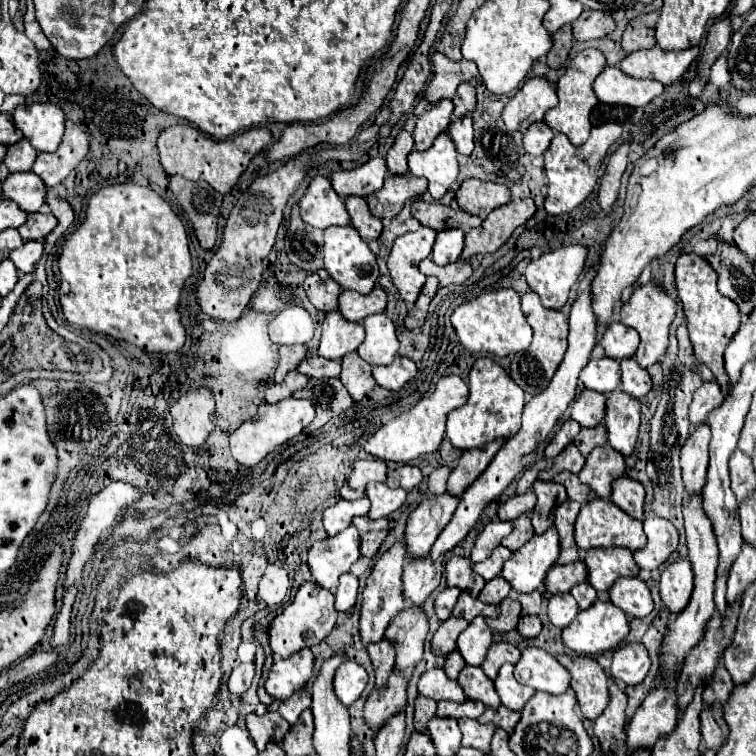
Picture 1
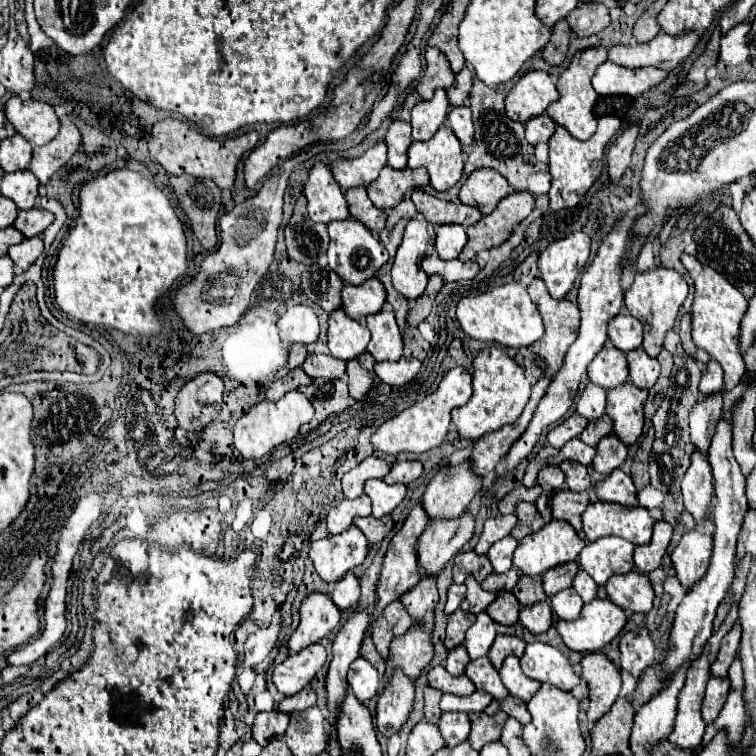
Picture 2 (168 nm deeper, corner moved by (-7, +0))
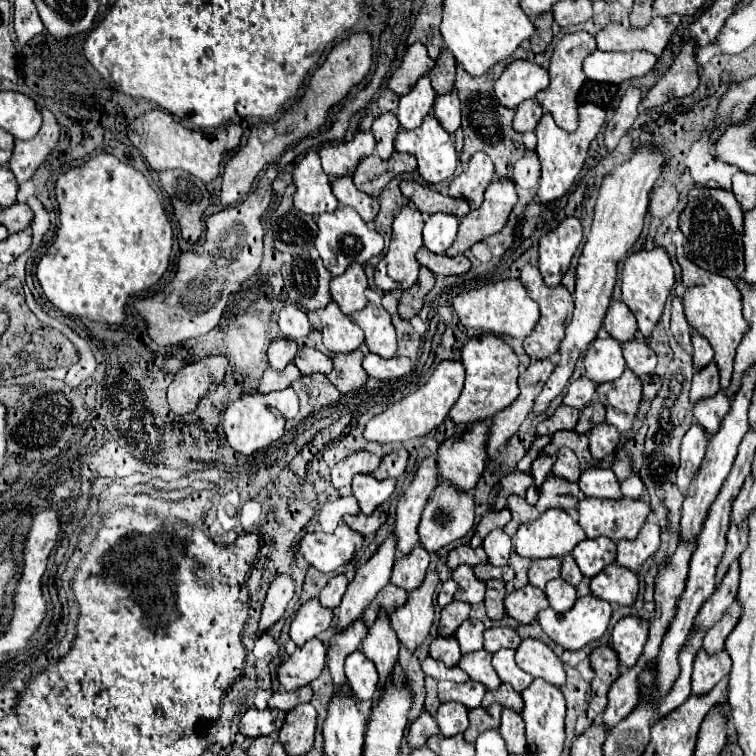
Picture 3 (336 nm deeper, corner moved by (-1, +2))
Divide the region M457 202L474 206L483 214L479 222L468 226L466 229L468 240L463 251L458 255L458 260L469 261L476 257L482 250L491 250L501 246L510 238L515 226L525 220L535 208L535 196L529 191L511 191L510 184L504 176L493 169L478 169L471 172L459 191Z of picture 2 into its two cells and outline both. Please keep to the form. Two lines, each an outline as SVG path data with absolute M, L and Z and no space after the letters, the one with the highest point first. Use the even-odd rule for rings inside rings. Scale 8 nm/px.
M478 169L466 178L458 193L457 202L474 206L483 215L488 215L509 193L510 184L499 172L493 169Z
M511 191L491 214L466 229L468 240L458 260L469 261L482 250L501 246L510 238L515 226L525 220L535 208L536 197L529 191Z

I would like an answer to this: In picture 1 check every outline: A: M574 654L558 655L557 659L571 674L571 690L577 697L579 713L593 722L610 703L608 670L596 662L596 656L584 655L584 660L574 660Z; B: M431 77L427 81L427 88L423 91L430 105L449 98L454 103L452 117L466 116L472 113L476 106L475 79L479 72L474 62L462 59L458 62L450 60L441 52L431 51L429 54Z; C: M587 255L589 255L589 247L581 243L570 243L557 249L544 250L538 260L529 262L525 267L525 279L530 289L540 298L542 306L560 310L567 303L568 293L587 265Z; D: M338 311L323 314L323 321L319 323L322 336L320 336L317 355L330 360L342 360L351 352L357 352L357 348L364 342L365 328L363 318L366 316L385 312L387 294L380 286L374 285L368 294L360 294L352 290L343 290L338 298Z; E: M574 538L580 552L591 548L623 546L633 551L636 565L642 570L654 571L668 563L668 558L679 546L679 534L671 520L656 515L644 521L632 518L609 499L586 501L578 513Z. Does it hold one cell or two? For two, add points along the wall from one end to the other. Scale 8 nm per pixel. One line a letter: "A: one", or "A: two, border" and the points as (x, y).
A: one
B: two, border (473, 84), (462, 81), (455, 89), (452, 98)
C: one
D: two, border (339, 310), (349, 321), (362, 323)
E: two, border (643, 521), (642, 529), (646, 537), (646, 543), (643, 548), (633, 551)

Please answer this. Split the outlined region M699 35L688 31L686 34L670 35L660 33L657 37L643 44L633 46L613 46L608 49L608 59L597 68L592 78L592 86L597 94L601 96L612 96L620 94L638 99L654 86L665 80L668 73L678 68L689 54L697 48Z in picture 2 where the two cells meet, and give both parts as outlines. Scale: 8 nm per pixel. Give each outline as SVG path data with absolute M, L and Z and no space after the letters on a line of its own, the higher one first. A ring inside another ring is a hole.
M691 31L680 35L660 33L653 40L643 44L613 46L608 49L608 59L626 68L651 66L671 73L697 48L699 39L699 35Z
M607 59L593 75L592 86L595 92L601 96L620 94L638 99L644 93L651 91L654 86L663 82L667 75L668 73L660 68L649 66L631 69L614 64Z

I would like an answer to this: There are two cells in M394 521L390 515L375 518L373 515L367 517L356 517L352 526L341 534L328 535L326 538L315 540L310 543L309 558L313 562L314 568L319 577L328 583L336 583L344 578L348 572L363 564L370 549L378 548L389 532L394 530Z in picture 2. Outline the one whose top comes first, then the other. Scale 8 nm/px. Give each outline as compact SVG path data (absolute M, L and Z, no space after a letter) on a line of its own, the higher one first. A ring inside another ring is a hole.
M373 515L367 517L356 517L352 525L362 530L369 541L371 548L378 548L389 532L394 530L394 521L390 515L375 518Z
M352 525L341 534L310 543L309 558L319 577L328 583L336 583L348 572L363 564L370 549L369 541L362 530Z

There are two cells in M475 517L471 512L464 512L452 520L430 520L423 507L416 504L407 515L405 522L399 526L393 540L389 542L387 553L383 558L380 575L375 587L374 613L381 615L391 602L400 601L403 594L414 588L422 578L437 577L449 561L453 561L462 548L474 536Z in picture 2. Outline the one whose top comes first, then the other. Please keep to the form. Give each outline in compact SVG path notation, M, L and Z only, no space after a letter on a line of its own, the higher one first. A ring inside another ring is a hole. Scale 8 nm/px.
M416 504L407 515L405 522L399 526L397 533L393 536L393 540L389 542L387 553L383 558L383 564L381 567L380 575L376 582L375 587L375 605L374 613L381 615L383 610L391 604L391 602L400 601L403 594L406 594L408 590L414 588L416 584L421 580L419 563L417 560L417 541L419 536L423 534L427 527L429 518L423 507L420 504Z
M464 512L452 520L430 520L417 541L417 560L422 578L437 577L474 536L475 517Z

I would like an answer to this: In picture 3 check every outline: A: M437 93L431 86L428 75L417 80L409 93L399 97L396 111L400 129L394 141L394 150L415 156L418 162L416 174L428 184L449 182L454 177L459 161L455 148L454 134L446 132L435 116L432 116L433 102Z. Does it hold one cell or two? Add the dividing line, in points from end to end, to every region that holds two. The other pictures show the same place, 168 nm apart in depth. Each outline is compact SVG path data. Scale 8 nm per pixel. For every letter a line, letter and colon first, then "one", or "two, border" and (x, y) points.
A: two, border (430, 114), (416, 127), (400, 129)

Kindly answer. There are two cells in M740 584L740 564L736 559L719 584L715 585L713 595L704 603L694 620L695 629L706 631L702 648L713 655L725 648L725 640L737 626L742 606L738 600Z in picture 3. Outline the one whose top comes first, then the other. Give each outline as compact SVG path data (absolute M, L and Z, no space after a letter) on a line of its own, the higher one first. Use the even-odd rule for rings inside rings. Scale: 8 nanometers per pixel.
M736 559L719 584L715 585L713 595L704 603L694 620L695 629L709 631L722 618L727 608L738 599L738 584L740 584L740 564Z
M738 599L730 604L722 618L706 631L702 640L702 648L713 655L715 652L719 652L725 648L725 640L727 636L731 634L732 630L737 626L742 613L741 602Z

